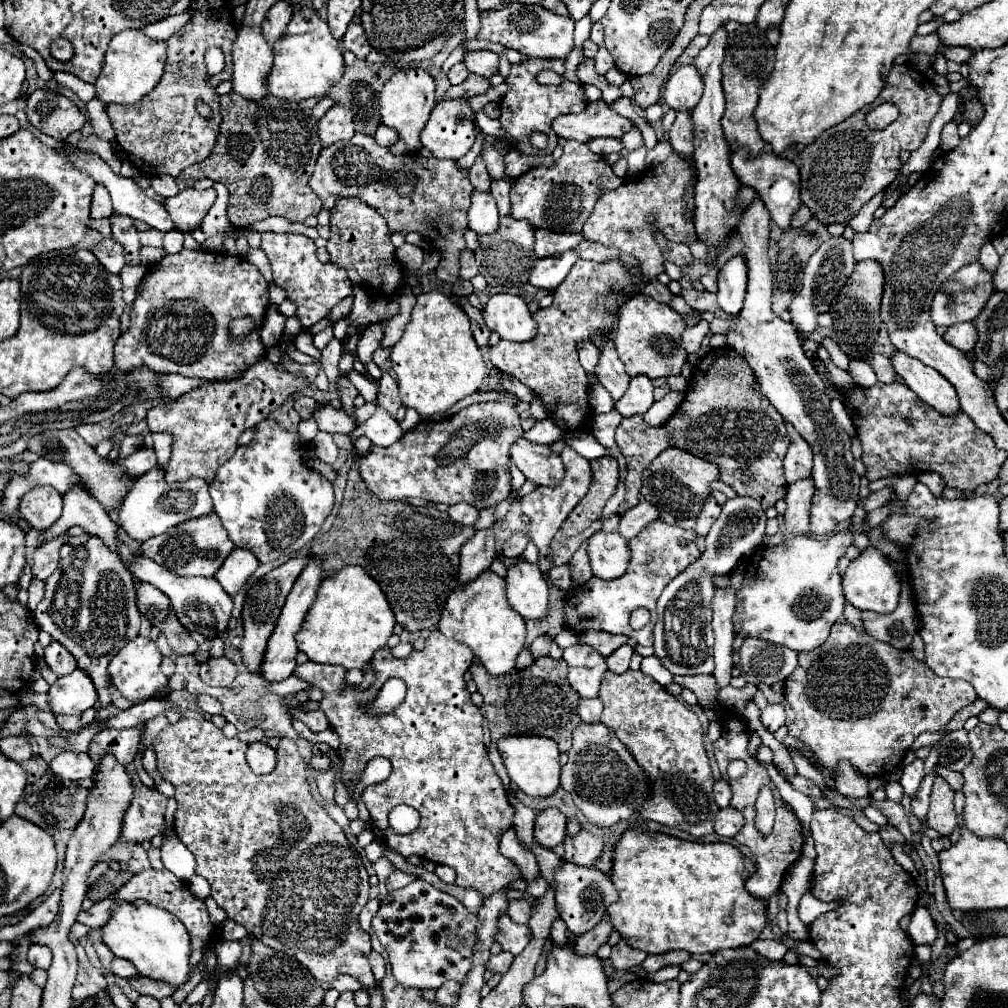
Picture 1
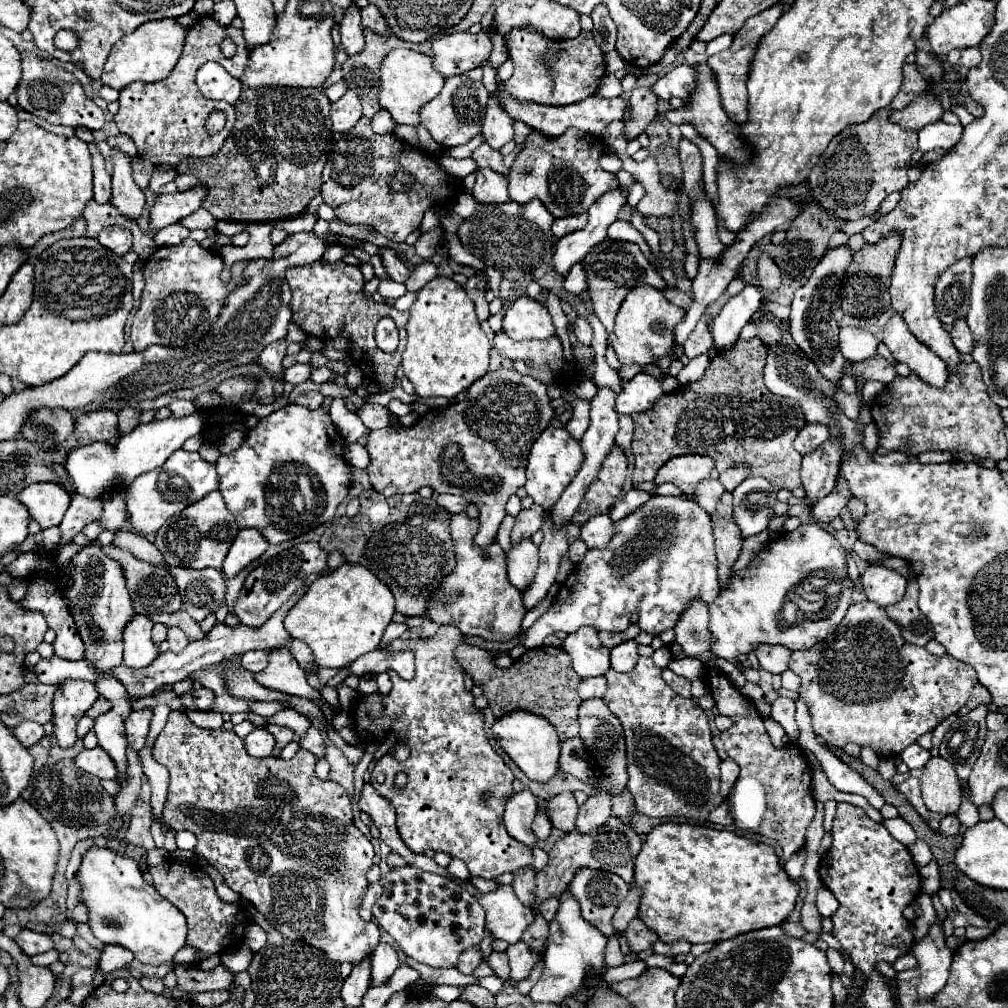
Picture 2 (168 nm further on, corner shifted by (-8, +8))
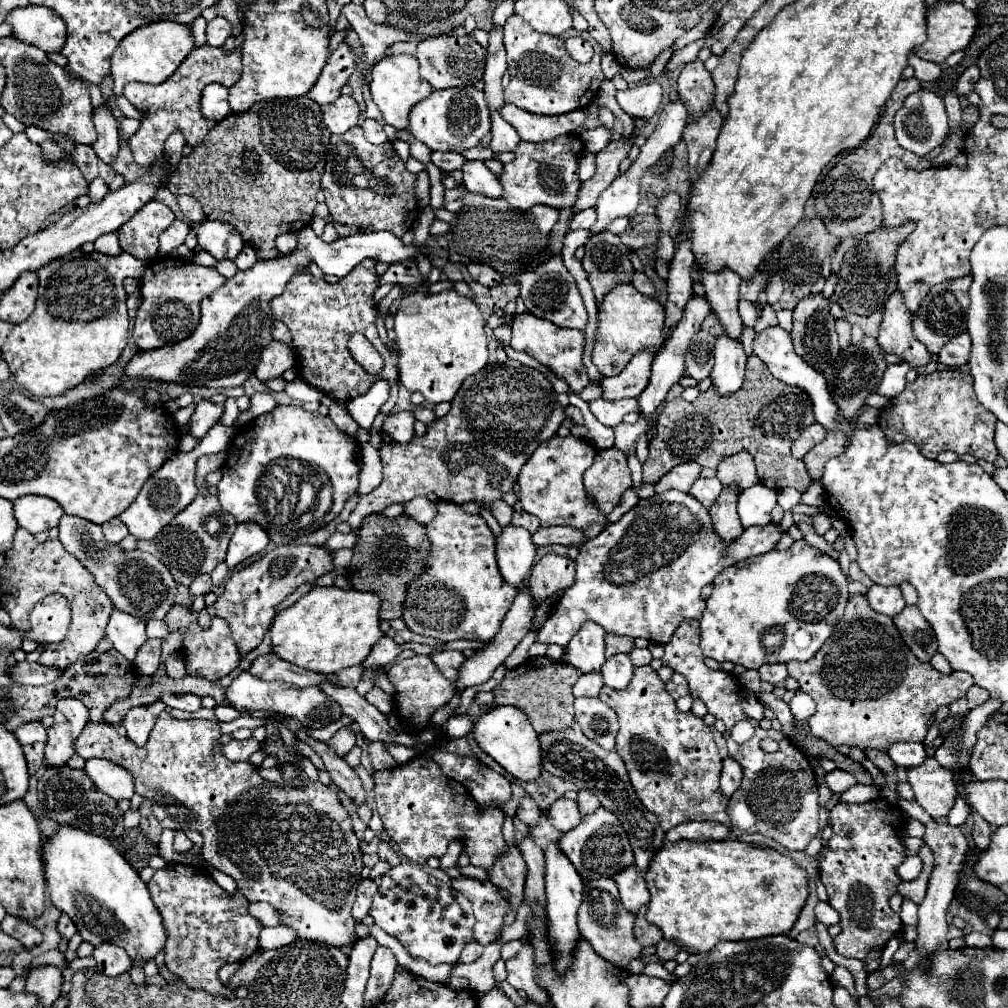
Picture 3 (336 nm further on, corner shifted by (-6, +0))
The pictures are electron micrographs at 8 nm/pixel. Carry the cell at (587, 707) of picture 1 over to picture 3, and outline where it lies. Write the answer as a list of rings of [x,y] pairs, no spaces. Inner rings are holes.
[[[589,672],[587,676],[581,674],[581,678],[575,682],[573,686],[573,694],[579,698],[579,696],[587,696],[587,698],[595,698],[599,696],[603,688],[603,678],[599,672]]]

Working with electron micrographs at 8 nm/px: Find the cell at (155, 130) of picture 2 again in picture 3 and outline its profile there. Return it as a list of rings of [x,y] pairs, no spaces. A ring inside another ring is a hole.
[[[203,46],[195,48],[183,64],[177,68],[177,72],[163,84],[159,86],[149,86],[149,84],[139,84],[131,82],[125,86],[123,96],[135,104],[137,108],[145,110],[147,116],[141,120],[141,128],[135,136],[129,140],[129,148],[133,150],[135,162],[139,166],[151,166],[157,156],[163,152],[163,144],[167,136],[175,130],[181,130],[185,136],[185,142],[189,148],[195,148],[201,144],[205,134],[215,126],[213,120],[205,120],[199,110],[199,100],[201,100],[201,90],[211,84],[223,84],[223,86],[233,86],[241,76],[241,52],[235,50],[231,54],[225,54],[223,48],[213,48],[213,46]]]

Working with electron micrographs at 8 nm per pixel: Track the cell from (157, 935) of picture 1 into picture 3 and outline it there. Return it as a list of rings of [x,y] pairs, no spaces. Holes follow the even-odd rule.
[[[59,826],[57,832],[41,846],[41,860],[43,860],[43,870],[45,870],[45,880],[49,886],[51,902],[55,908],[65,912],[77,926],[79,934],[83,940],[91,942],[93,946],[111,942],[127,950],[131,960],[135,958],[155,958],[159,950],[165,948],[165,928],[161,922],[161,916],[149,896],[149,890],[145,882],[139,878],[139,874],[127,864],[127,860],[111,846],[107,838],[83,832],[79,828],[71,826]]]

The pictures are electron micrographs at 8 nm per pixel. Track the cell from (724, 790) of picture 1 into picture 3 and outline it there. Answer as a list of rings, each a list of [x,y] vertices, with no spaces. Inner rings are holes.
[[[731,756],[723,760],[723,772],[721,772],[721,790],[725,796],[731,796],[743,780],[743,768],[739,768],[739,762]]]

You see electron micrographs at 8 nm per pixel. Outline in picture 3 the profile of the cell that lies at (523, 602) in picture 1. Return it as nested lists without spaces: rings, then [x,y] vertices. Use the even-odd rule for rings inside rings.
[[[505,526],[495,540],[497,564],[503,578],[517,586],[529,574],[535,560],[535,544],[531,542],[531,534],[519,526]]]

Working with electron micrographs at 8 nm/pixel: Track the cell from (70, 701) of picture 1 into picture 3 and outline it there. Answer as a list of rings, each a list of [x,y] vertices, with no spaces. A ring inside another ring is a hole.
[[[67,698],[59,700],[53,718],[55,722],[45,744],[45,764],[59,768],[75,754],[75,740],[89,722],[89,710],[81,700]]]

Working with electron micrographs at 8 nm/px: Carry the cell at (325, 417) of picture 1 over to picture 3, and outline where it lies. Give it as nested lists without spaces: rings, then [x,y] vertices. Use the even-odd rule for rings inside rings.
[[[393,412],[385,418],[383,430],[397,442],[409,442],[413,438],[413,412]]]

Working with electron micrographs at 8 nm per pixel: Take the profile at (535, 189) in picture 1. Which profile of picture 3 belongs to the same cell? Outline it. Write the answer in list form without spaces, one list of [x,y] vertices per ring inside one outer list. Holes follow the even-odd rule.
[[[557,136],[545,142],[519,142],[515,148],[515,160],[505,164],[499,182],[503,186],[503,198],[517,210],[529,210],[535,204],[547,204],[557,210],[571,208],[577,200],[581,180],[577,174],[577,160],[581,156],[581,142],[573,136]]]

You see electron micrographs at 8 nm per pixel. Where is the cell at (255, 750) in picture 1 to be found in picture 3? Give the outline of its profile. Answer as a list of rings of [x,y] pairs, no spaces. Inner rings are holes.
[[[253,738],[247,740],[231,740],[229,744],[223,746],[223,756],[227,756],[233,762],[245,762],[253,752],[259,750],[259,742]]]

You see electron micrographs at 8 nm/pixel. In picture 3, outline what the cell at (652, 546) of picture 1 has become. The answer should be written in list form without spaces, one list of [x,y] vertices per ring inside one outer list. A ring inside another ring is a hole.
[[[667,490],[639,500],[621,520],[607,524],[597,538],[581,546],[575,582],[557,600],[537,640],[565,648],[575,632],[587,620],[593,620],[609,634],[641,636],[653,644],[667,644],[681,622],[703,616],[705,602],[701,600],[701,588],[705,584],[725,566],[771,552],[781,536],[779,524],[747,528],[723,552],[723,540],[715,532],[709,510],[691,494]]]

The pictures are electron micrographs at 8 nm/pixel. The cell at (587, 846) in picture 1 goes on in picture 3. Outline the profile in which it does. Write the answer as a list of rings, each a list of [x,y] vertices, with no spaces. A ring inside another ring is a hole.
[[[579,790],[577,792],[577,804],[579,804],[581,814],[591,814],[601,806],[601,802],[589,790]]]

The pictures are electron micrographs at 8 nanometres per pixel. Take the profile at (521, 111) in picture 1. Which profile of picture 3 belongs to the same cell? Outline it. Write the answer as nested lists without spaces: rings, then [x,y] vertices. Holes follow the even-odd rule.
[[[511,16],[503,28],[505,28],[507,64],[511,74],[511,84],[505,88],[505,102],[511,102],[533,114],[555,116],[573,110],[583,110],[597,98],[599,86],[603,82],[601,50],[587,30],[579,32],[575,28],[569,28],[563,36],[547,36],[535,32],[531,24],[527,24],[527,20],[523,20],[521,16]],[[571,36],[581,36],[593,44],[595,56],[591,58],[591,62],[579,64],[567,54],[563,42]]]

